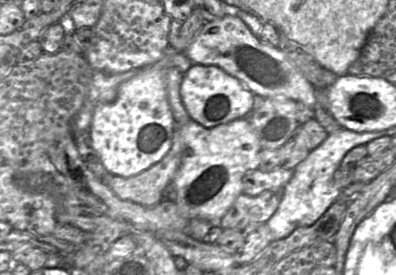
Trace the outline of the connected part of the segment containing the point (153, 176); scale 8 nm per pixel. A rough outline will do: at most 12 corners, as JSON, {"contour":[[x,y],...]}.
{"contour":[[176,126],[170,149],[130,177],[101,180],[120,199],[143,206],[162,200],[181,155]]}

